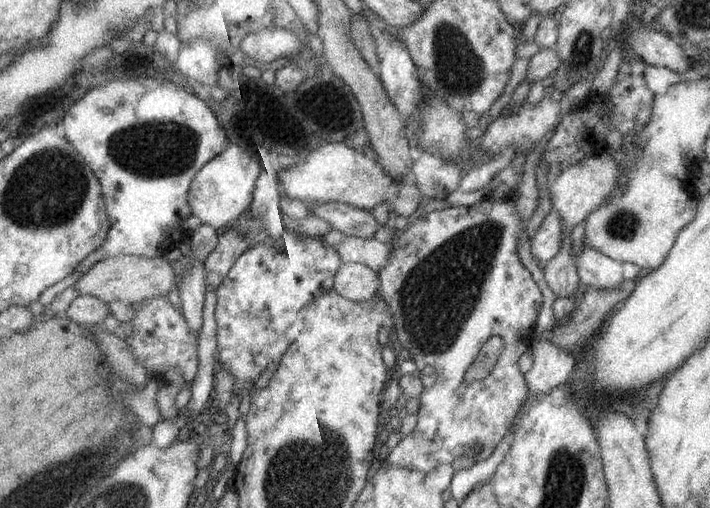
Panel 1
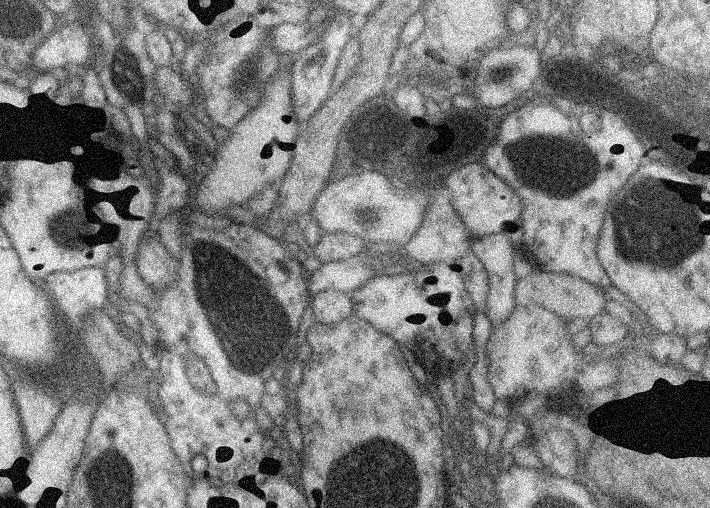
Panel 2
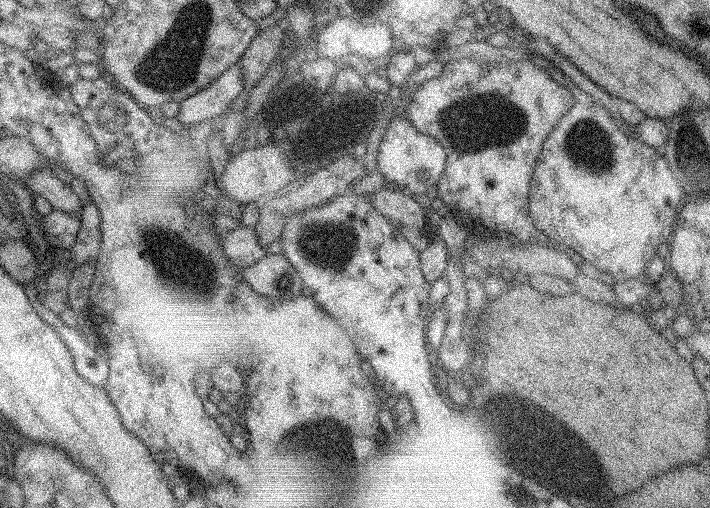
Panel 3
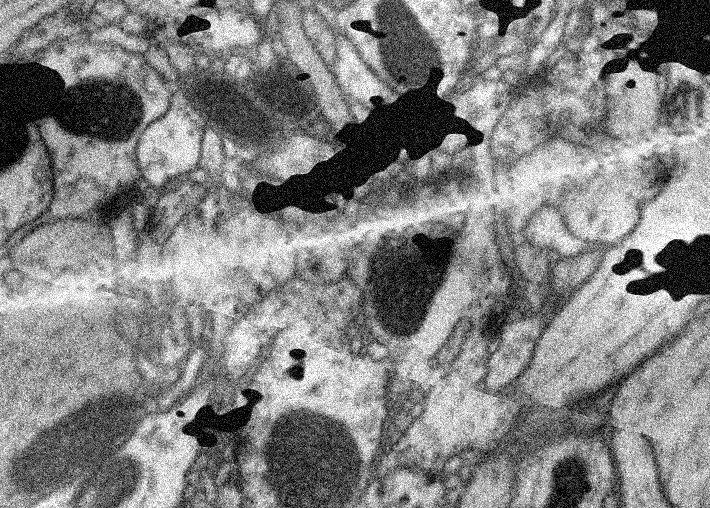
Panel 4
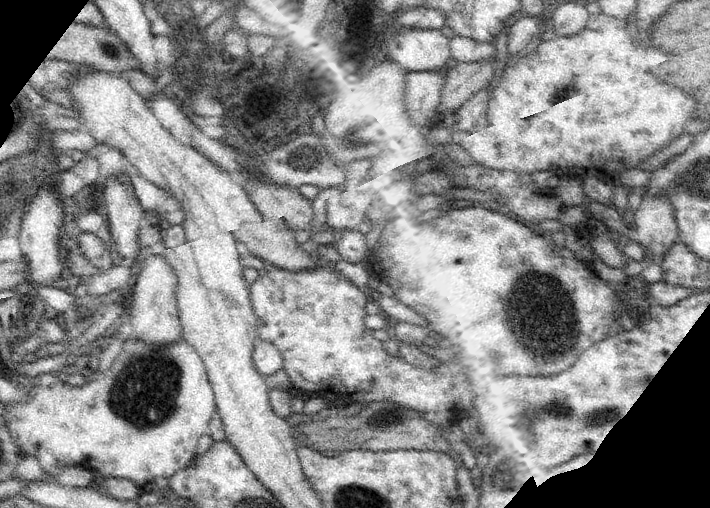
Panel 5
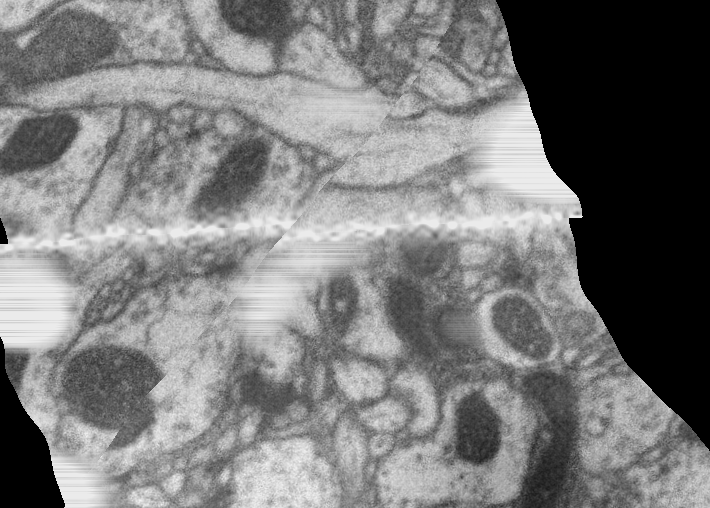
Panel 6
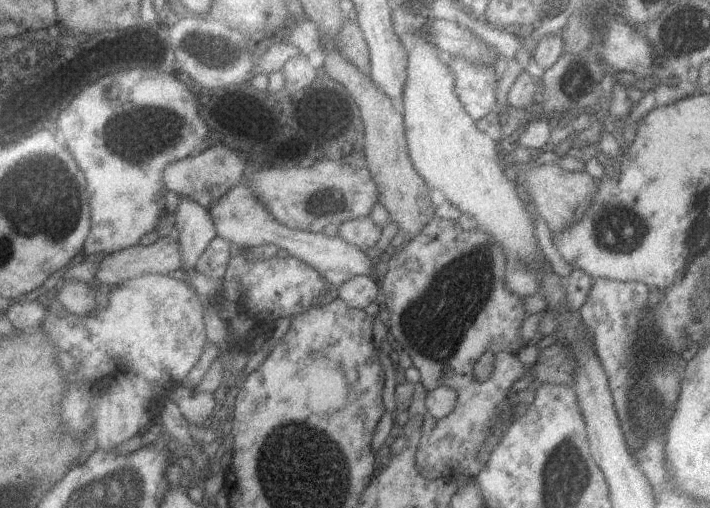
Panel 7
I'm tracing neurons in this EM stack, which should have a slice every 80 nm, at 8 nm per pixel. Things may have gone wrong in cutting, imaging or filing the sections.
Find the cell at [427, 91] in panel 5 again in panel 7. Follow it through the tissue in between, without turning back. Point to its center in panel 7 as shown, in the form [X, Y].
[242, 220]

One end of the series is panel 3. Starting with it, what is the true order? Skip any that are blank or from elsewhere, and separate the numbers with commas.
3, 4, 1, 2, 7, 6, 5

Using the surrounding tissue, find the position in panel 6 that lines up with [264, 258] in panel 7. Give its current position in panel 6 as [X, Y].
[310, 361]

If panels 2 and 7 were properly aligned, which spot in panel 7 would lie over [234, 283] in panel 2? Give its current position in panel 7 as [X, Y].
[457, 276]

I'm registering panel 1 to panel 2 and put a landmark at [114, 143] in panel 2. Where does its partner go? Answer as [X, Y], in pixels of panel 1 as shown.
[584, 132]

